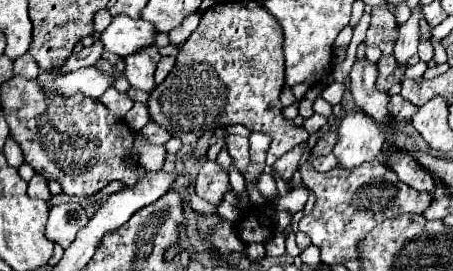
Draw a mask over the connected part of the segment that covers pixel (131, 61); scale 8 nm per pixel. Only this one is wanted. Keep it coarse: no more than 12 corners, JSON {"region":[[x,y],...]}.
{"region":[[157,46],[123,58],[133,88],[151,92],[161,54]]}

